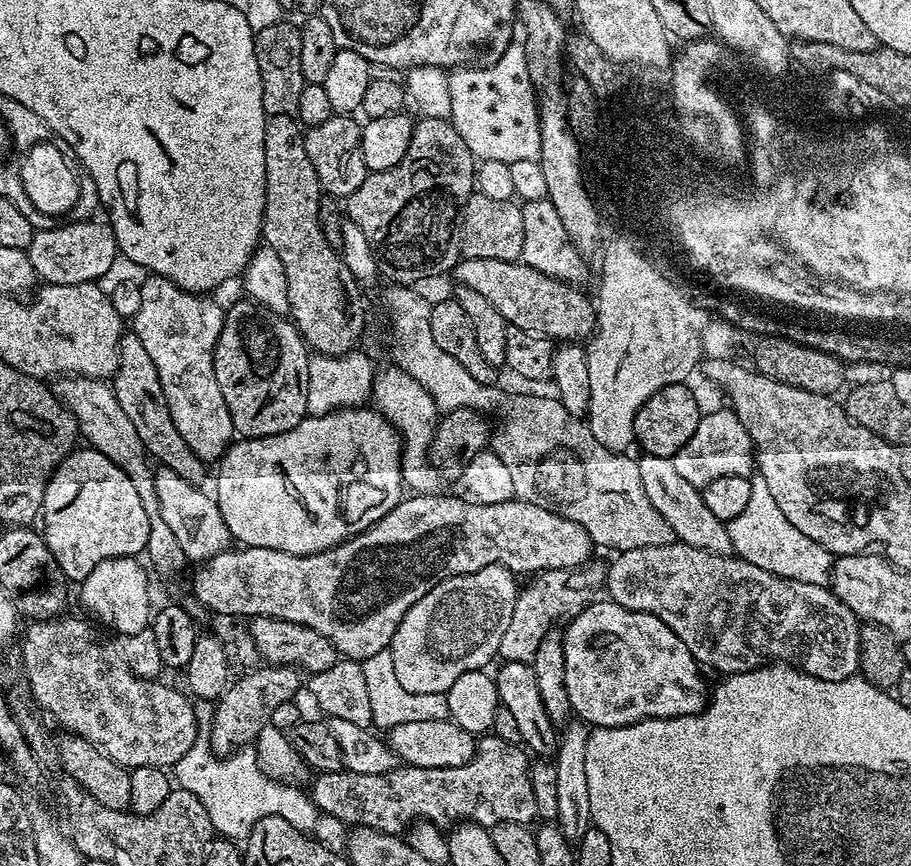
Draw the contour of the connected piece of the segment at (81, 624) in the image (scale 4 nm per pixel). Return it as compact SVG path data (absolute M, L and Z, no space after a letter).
M53 618L50 620L37 620L29 623L28 629L23 629L22 640L24 636L24 645L19 645L19 652L24 659L24 676L28 679L28 685L32 691L33 701L41 709L43 707L58 723L65 729L65 733L81 736L84 740L88 740L94 746L98 746L110 758L114 758L114 762L118 762L122 767L129 770L138 766L154 766L165 770L171 769L177 762L190 751L198 739L196 733L196 712L192 709L193 701L189 699L183 691L179 692L176 688L171 688L168 684L160 684L159 679L144 680L141 676L137 676L132 670L132 665L122 658L122 654L118 654L115 643L111 639L103 640L90 625L84 620L64 620L65 618Z

